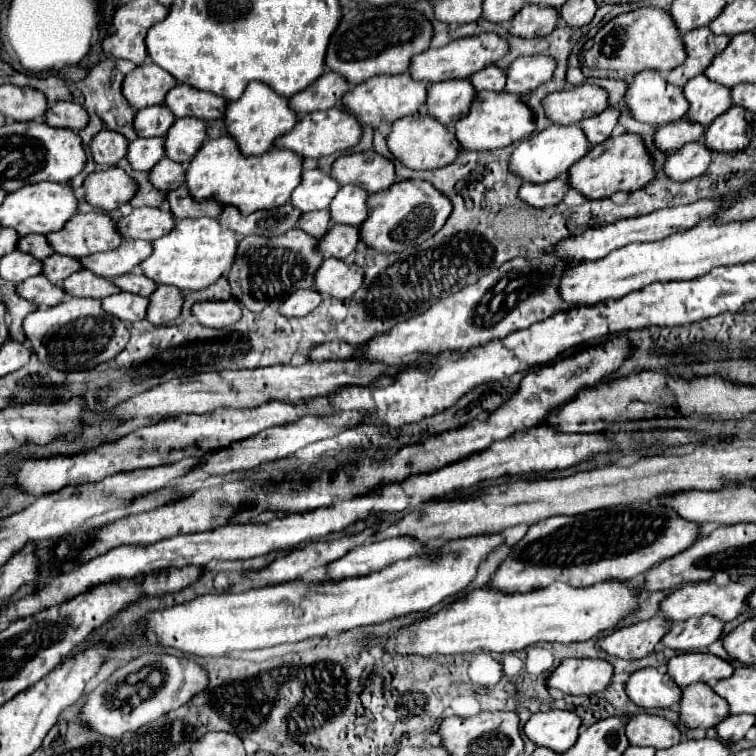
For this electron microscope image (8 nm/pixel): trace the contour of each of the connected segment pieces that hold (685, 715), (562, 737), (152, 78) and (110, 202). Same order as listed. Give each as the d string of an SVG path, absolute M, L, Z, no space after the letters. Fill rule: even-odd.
M690 684L682 690L680 700L680 722L686 728L714 728L728 716L726 702L716 696L708 684Z
M568 710L536 712L524 724L524 734L536 744L550 748L556 754L566 752L570 744L578 738L580 718Z
M144 64L126 74L122 82L122 96L136 110L162 104L166 92L174 88L174 78L156 64Z
M122 168L96 170L84 180L86 202L98 210L112 212L136 194L136 182Z

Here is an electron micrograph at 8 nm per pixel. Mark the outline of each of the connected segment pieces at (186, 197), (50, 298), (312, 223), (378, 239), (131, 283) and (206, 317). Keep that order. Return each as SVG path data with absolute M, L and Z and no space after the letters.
M176 188L170 190L166 194L166 202L170 204L170 212L174 214L176 220L180 218L200 218L200 216L210 216L210 218L218 218L218 212L222 212L222 204L218 204L216 200L204 200L204 202L196 202L186 188Z
M42 274L18 284L16 294L22 296L24 300L36 304L39 308L49 308L54 304L60 304L64 300L64 294L62 294L60 286L50 284Z
M314 210L314 212L300 214L298 226L314 238L322 238L322 234L326 234L326 228L330 228L330 212L328 210Z
M402 180L368 196L368 218L360 224L360 240L378 252L402 252L432 238L452 212L450 200L426 180Z
M128 272L128 274L122 274L118 278L112 280L114 286L118 286L122 292L132 292L132 294L138 294L138 296L144 296L148 298L150 292L154 292L154 282L146 280L146 276L142 274L134 274L134 272Z
M236 300L198 302L192 306L192 314L196 316L196 320L200 324L204 324L208 328L222 328L226 324L234 324L242 316L240 304Z

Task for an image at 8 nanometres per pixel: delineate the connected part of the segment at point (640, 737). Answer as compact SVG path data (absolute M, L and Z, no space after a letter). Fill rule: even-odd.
M638 714L630 716L626 722L626 736L632 746L652 746L656 750L670 748L680 742L680 730L654 714Z

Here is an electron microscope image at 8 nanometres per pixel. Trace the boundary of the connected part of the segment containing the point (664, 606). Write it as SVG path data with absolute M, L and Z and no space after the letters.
M696 582L696 584L684 584L682 588L674 590L672 594L668 594L662 602L658 612L662 612L662 616L668 622L680 622L680 620L688 620L692 616L704 616L710 614L722 622L728 622L732 618L736 618L738 614L742 614L746 610L746 596L750 596L752 588L742 586L738 582L730 582L726 586L718 586L714 582Z

